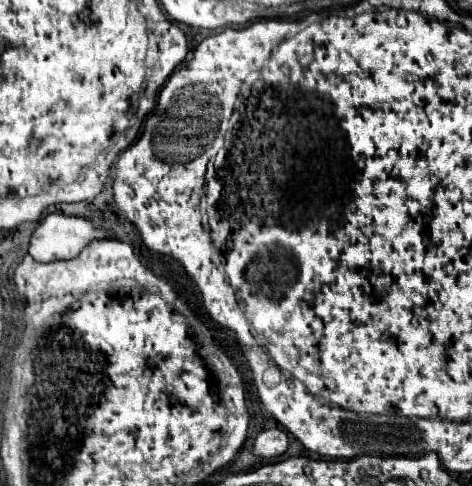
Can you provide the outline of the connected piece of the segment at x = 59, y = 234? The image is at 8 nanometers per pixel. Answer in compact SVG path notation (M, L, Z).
M49 213L31 235L29 253L35 261L59 261L71 259L91 239L105 239L107 231L95 229L87 219L67 217L61 213Z

